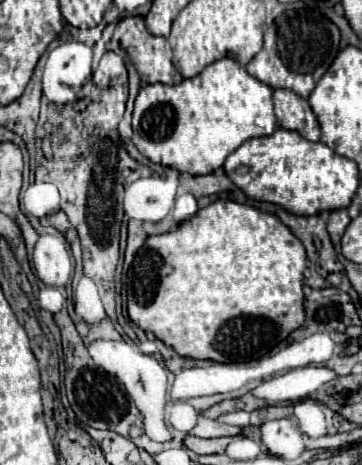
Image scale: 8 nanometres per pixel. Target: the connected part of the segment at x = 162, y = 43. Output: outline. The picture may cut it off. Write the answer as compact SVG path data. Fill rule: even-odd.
M132 16L118 21L114 38L126 49L128 57L132 59L132 63L134 63L140 79L142 79L142 85L148 85L148 83L178 85L178 83L184 79L184 77L176 71L176 67L172 65L172 47L170 47L170 43L168 43L168 37L150 35L150 33L146 31L144 17Z

